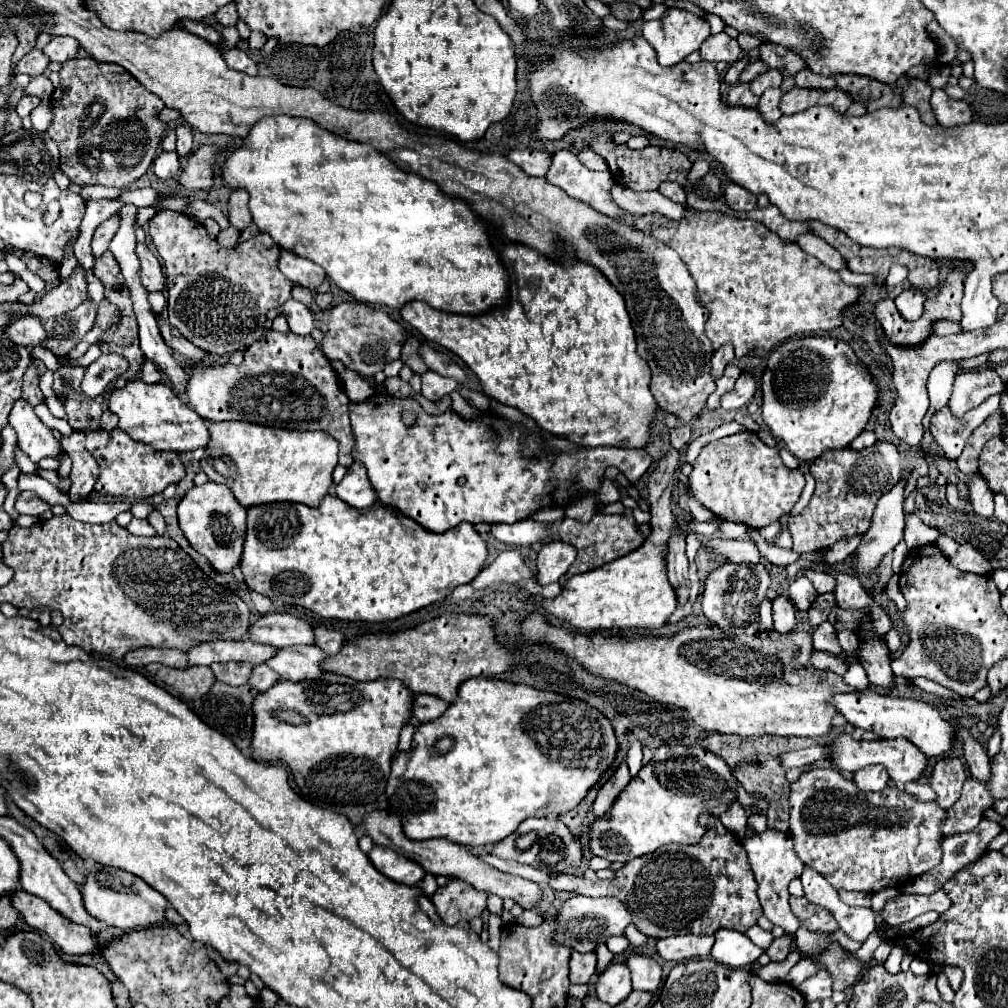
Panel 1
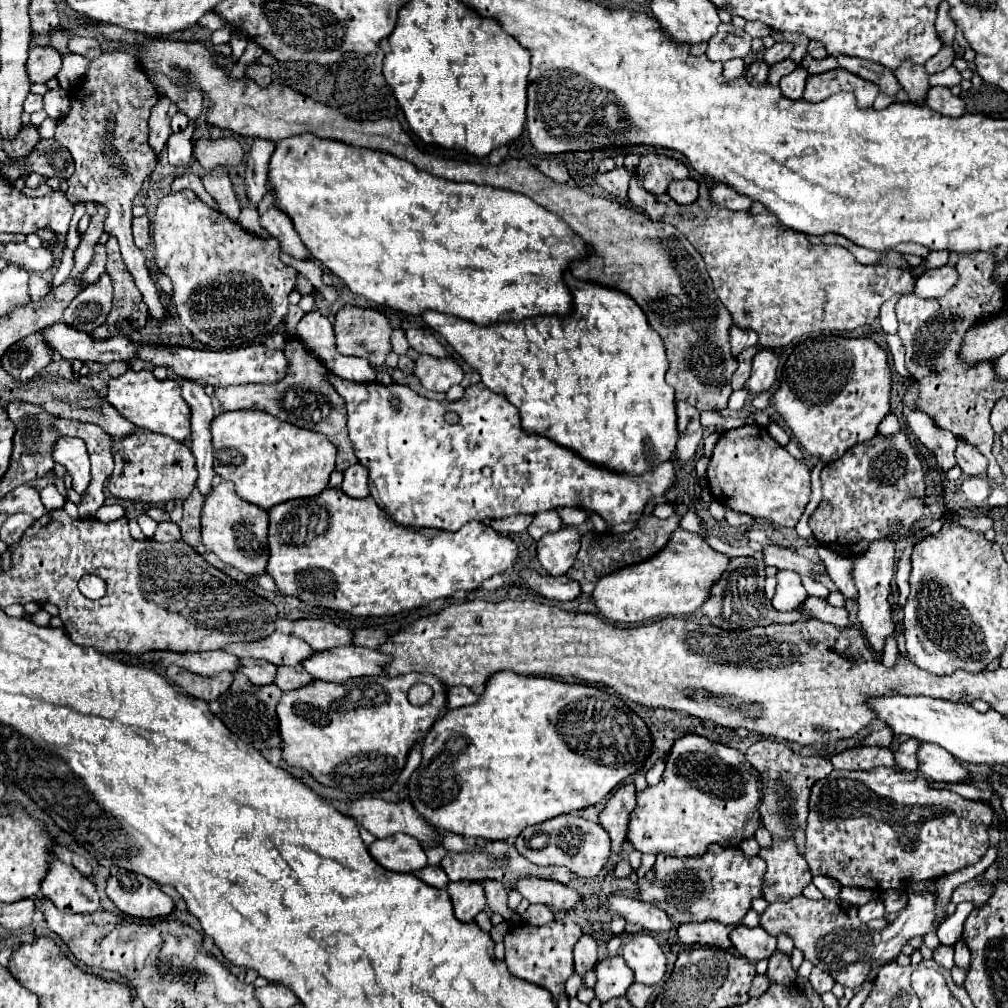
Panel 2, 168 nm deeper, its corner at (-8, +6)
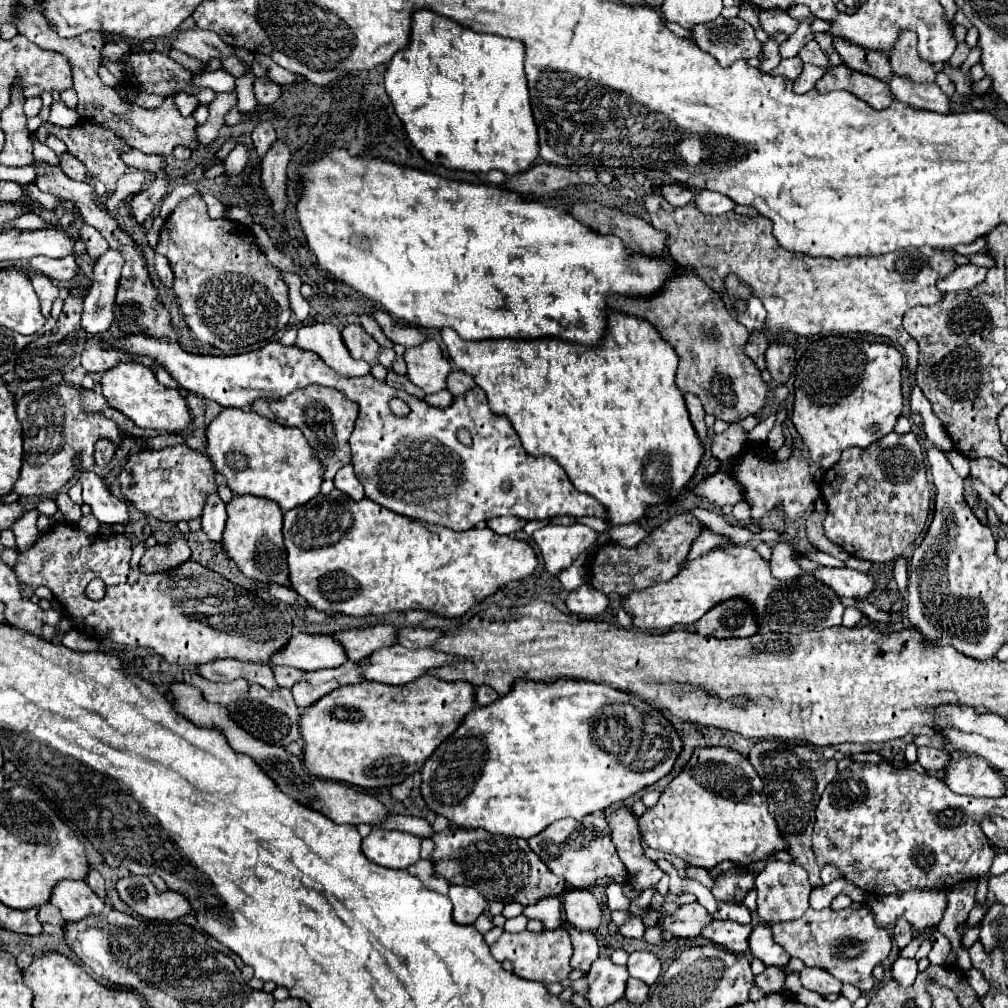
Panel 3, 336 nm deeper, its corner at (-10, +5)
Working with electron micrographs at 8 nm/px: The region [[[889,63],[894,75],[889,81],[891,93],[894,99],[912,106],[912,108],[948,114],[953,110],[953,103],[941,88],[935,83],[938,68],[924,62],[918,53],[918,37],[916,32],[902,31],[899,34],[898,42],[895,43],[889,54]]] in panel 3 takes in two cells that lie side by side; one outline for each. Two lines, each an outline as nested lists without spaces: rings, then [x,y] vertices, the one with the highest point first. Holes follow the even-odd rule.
[[[902,31],[898,42],[889,54],[889,63],[894,75],[911,80],[915,84],[933,83],[938,68],[924,62],[918,53],[916,32]]]
[[[893,75],[889,81],[894,99],[912,106],[912,108],[948,114],[953,110],[953,103],[935,83],[915,84],[907,78]]]

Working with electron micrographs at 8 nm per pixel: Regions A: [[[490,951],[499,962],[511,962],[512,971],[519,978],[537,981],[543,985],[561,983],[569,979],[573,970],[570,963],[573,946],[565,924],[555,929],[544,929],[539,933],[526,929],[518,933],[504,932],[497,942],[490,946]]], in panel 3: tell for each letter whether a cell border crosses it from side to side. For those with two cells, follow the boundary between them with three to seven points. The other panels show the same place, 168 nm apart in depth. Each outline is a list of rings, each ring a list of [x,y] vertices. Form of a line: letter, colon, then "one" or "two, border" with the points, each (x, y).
A: one

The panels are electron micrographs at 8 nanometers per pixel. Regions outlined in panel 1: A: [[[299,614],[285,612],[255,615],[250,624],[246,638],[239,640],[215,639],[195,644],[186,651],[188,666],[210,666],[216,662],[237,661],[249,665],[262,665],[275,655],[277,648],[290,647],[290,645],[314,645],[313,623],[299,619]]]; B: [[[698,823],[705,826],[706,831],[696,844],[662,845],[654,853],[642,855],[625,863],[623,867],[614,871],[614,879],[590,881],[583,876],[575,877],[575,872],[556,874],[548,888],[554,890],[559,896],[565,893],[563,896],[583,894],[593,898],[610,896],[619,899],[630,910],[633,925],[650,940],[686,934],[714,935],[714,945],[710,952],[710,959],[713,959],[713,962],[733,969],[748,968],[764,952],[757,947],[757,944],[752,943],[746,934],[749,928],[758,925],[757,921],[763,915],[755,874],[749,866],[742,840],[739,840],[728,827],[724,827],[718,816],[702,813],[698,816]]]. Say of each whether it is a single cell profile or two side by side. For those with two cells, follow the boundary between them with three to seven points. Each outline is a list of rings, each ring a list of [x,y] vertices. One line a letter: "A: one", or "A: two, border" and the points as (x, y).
A: two, border (246, 638), (248, 637), (255, 642), (269, 644), (276, 648)
B: two, border (714, 934), (722, 927), (733, 928), (745, 934)

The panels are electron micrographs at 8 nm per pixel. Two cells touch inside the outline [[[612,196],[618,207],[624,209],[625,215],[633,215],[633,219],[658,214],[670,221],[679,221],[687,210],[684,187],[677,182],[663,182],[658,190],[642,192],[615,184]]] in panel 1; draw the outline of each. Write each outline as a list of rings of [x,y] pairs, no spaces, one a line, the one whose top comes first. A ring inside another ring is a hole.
[[[663,182],[658,188],[661,195],[667,197],[670,201],[686,206],[686,196],[684,187],[677,182]]]
[[[615,184],[612,190],[613,200],[618,207],[624,209],[625,215],[636,219],[647,214],[662,215],[670,221],[679,221],[686,214],[686,206],[670,201],[661,195],[659,190],[654,191],[632,191],[627,187]]]

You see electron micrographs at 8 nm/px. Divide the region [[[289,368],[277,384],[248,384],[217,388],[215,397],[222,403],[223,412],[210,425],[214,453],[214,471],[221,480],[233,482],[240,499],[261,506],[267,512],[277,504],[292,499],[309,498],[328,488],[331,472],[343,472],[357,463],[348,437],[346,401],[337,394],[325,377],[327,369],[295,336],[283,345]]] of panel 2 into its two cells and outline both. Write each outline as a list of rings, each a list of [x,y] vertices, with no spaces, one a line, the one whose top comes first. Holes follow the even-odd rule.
[[[295,336],[284,343],[282,351],[288,358],[289,368],[287,375],[277,384],[248,384],[217,388],[214,391],[215,397],[222,403],[225,411],[257,409],[309,432],[322,433],[322,436],[337,448],[334,462],[336,472],[345,471],[350,465],[358,462],[346,427],[348,421],[346,401],[337,394],[325,377],[328,371],[323,363],[307,351]]]
[[[238,409],[220,412],[210,425],[214,453],[214,471],[221,480],[233,482],[240,499],[261,506],[267,512],[277,504],[292,499],[309,498],[321,494],[328,488],[329,477],[335,470],[337,448],[330,444],[322,433],[309,432],[265,411]]]

